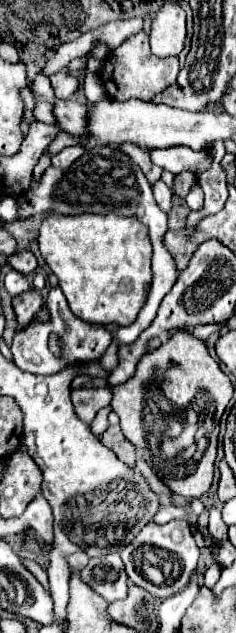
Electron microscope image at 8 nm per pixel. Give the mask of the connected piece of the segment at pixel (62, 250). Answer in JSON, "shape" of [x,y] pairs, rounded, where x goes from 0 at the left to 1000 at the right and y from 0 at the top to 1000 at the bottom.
{"shape":[[[203,338],[203,344],[169,357],[161,382],[178,408],[246,436],[254,455],[297,480],[297,490],[331,502],[347,502],[356,509],[500,515],[551,515],[576,506],[627,468],[627,445],[644,442],[636,430],[644,389],[627,363],[619,357],[602,357],[602,351],[585,351],[585,344],[517,344],[492,338],[331,338],[331,341]]]}

